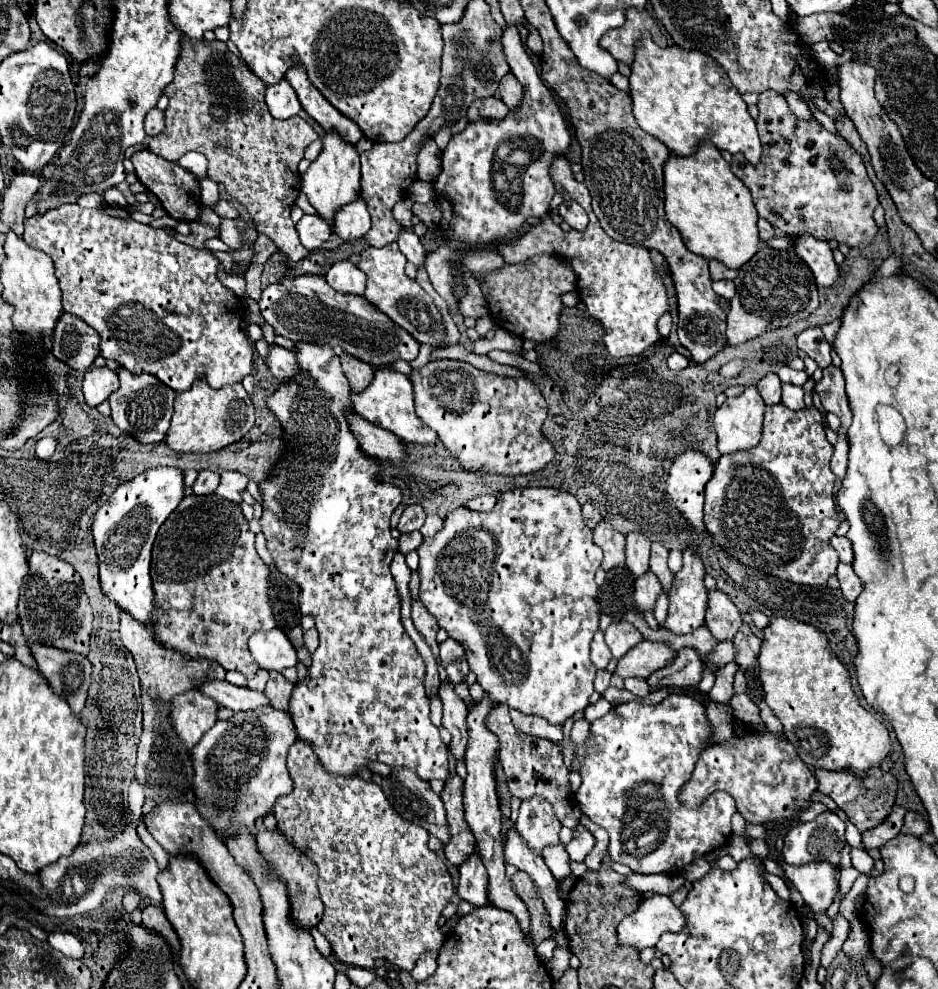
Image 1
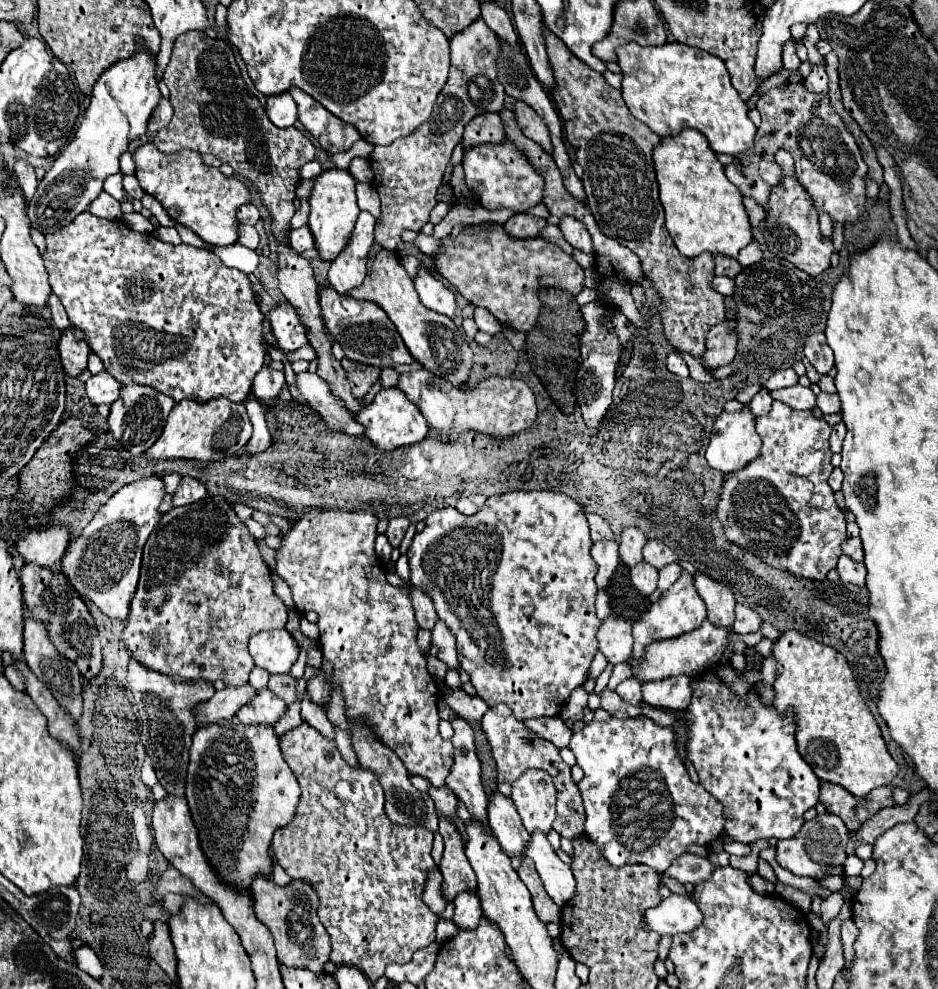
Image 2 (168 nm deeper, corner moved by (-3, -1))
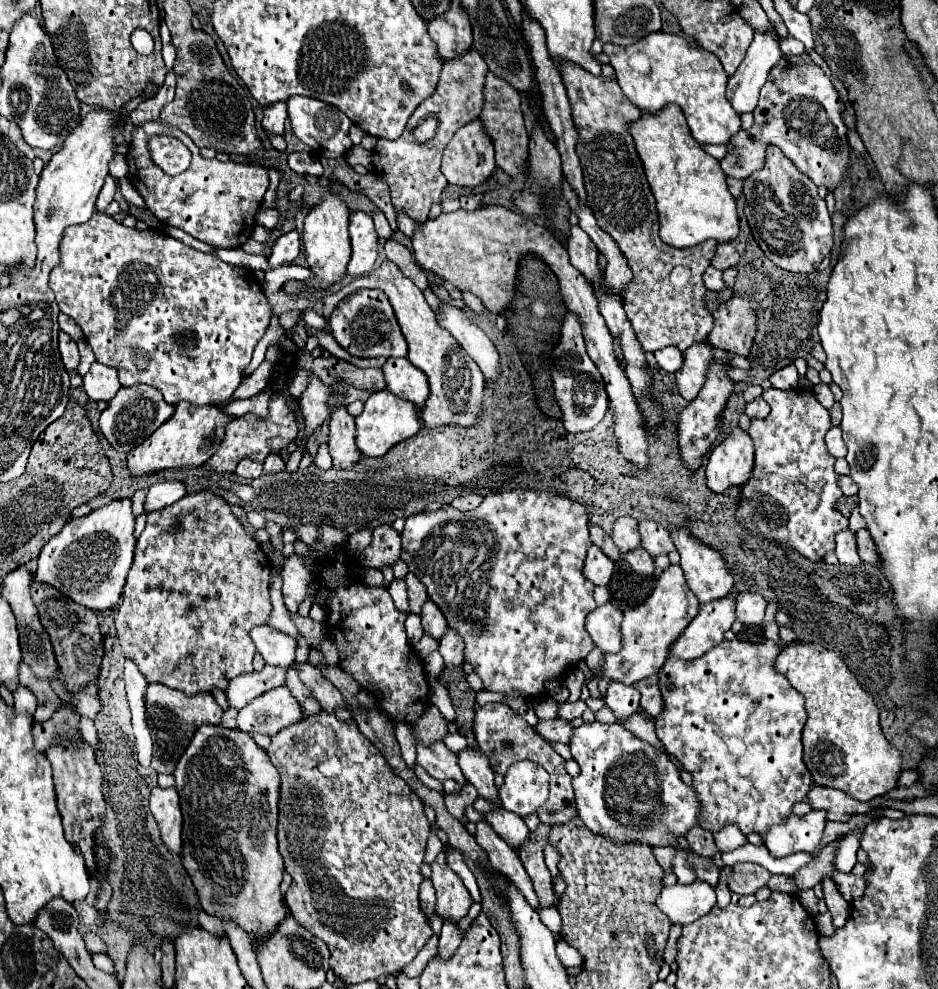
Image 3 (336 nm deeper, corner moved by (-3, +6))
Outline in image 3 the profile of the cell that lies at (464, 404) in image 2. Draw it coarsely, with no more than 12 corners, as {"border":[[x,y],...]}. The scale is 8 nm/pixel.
{"border":[[387,358],[389,392],[419,408],[427,378],[407,358]]}

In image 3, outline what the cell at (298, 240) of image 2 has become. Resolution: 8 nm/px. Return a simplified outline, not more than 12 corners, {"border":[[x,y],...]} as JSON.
{"border":[[295,230],[277,238],[269,266],[291,264],[301,252]]}

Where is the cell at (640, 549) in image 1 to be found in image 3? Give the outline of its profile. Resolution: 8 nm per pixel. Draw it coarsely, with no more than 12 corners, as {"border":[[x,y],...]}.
{"border":[[615,520],[611,538],[625,554],[641,544],[637,520]]}

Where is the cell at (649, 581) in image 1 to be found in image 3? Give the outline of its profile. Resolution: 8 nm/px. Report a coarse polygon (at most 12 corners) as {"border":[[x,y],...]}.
{"border":[[645,548],[631,550],[625,554],[637,574],[653,574],[651,554]]}

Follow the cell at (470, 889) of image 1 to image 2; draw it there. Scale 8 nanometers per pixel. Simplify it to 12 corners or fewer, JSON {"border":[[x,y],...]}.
{"border":[[475,891],[455,897],[453,921],[461,929],[479,925],[483,909]]}

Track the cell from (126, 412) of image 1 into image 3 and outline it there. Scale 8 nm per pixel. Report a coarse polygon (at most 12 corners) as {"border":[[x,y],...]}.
{"border":[[147,384],[121,388],[99,430],[131,452],[173,416]]}

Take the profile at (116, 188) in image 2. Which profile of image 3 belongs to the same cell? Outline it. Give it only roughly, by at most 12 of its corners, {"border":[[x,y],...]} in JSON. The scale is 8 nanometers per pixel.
{"border":[[115,154],[109,162],[113,178],[127,176],[127,160],[123,154]]}

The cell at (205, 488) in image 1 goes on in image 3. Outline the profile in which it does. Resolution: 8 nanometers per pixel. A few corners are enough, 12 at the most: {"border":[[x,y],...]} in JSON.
{"border":[[179,482],[153,484],[145,512],[161,510],[187,492]]}

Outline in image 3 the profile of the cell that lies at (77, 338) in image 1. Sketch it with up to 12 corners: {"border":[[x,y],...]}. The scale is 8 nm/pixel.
{"border":[[59,332],[59,352],[67,370],[79,366],[77,344]]}

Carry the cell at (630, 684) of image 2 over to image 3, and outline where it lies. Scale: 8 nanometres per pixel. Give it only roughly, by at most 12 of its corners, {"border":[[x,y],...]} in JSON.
{"border":[[611,682],[605,704],[617,722],[639,710],[633,686]]}

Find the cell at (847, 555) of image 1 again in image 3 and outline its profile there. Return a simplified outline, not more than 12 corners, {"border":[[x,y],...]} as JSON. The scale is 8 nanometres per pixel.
{"border":[[867,530],[857,532],[863,562],[879,562],[875,542]]}

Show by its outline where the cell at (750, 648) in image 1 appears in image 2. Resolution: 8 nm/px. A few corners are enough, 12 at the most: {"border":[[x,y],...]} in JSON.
{"border":[[737,605],[735,633],[755,633],[759,615],[749,607]]}

